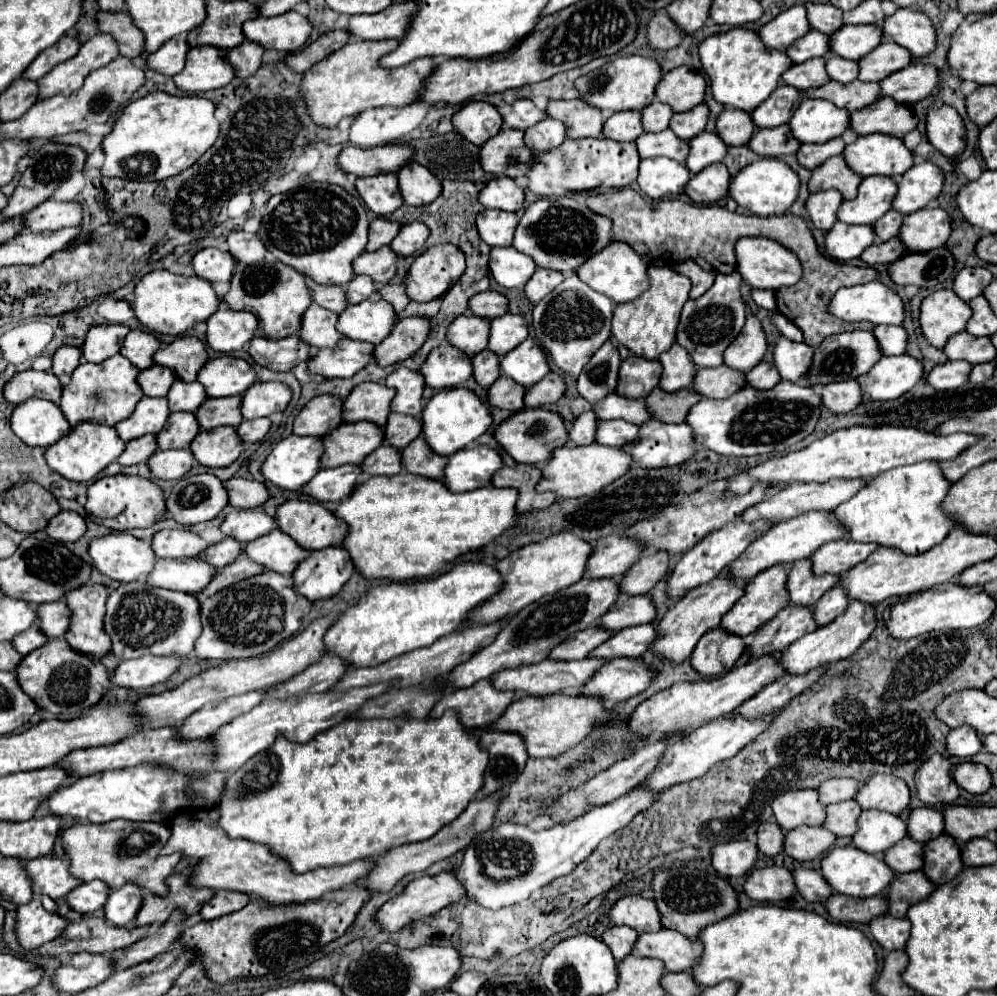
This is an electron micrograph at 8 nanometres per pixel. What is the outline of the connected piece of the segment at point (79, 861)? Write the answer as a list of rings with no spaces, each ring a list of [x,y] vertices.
[[[115,820],[103,826],[75,824],[63,832],[63,848],[71,856],[71,874],[83,882],[103,880],[111,888],[121,888],[125,882],[135,882],[155,894],[167,894],[167,876],[179,864],[179,854],[163,856],[161,848],[167,844],[171,830],[155,822],[127,822]]]

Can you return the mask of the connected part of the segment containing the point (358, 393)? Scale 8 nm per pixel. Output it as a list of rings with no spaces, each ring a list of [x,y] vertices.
[[[363,382],[351,390],[351,394],[343,400],[343,422],[377,422],[377,426],[385,426],[389,416],[389,404],[395,396],[393,388],[377,382]]]

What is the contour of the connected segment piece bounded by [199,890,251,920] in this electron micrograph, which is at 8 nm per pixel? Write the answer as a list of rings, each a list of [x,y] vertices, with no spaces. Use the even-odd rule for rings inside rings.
[[[219,890],[211,898],[211,902],[201,908],[199,914],[203,920],[213,920],[213,918],[219,918],[223,914],[231,914],[235,910],[241,910],[249,900],[251,898],[247,898],[247,894],[235,894],[231,890]]]

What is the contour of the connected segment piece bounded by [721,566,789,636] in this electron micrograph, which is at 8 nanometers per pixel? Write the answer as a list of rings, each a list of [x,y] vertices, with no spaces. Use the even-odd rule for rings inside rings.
[[[771,566],[763,572],[759,572],[747,586],[745,586],[745,594],[737,600],[737,604],[723,616],[721,620],[721,628],[729,630],[731,634],[739,634],[739,636],[749,636],[751,632],[759,630],[759,626],[763,626],[765,622],[769,622],[771,618],[775,618],[775,614],[779,610],[783,610],[785,606],[789,606],[787,602],[787,570],[785,566]]]

